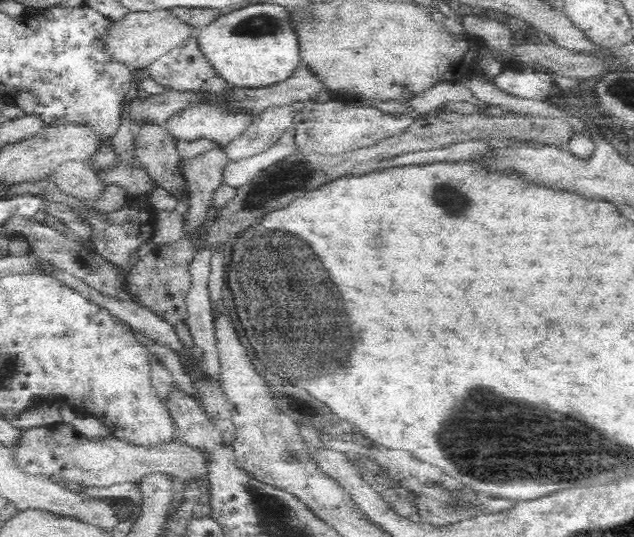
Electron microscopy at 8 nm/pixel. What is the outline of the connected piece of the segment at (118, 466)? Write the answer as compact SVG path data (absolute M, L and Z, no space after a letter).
M57 424L55 431L30 428L24 432L20 448L15 450L20 466L32 474L40 472L60 482L74 482L88 488L104 488L114 484L139 482L146 474L166 473L175 476L184 485L206 485L210 474L212 455L208 451L194 448L178 441L142 447L130 445L113 436L110 438L86 439L77 436L71 426Z

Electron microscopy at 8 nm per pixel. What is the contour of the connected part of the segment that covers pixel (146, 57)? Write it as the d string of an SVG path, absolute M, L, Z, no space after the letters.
M159 9L151 12L129 13L120 21L114 21L107 42L107 50L130 68L140 69L151 65L157 58L171 50L183 47L190 39L198 36L199 28L182 21L172 10Z

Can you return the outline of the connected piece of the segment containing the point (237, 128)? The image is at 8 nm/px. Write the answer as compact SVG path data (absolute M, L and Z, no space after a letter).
M212 105L181 110L170 117L165 125L179 140L196 140L208 138L217 144L228 144L234 140L246 124L252 124L255 116L240 113L224 113Z

